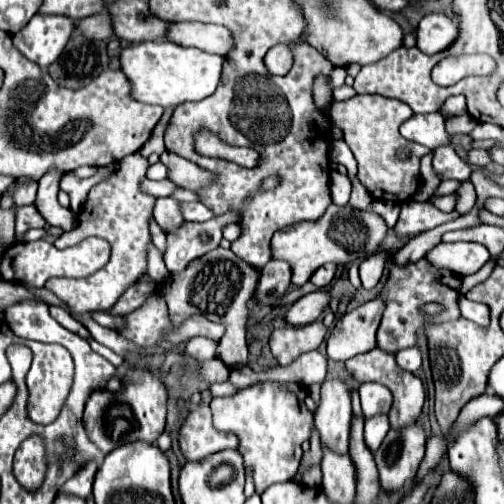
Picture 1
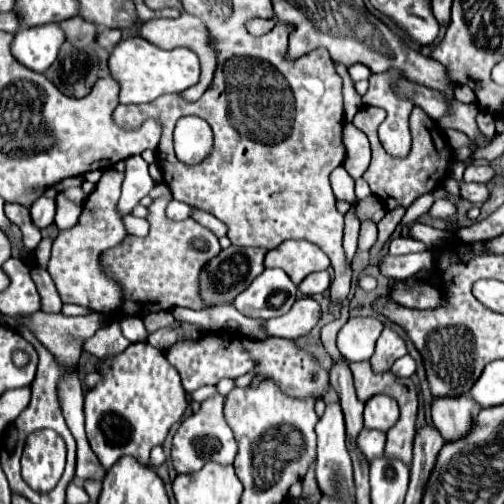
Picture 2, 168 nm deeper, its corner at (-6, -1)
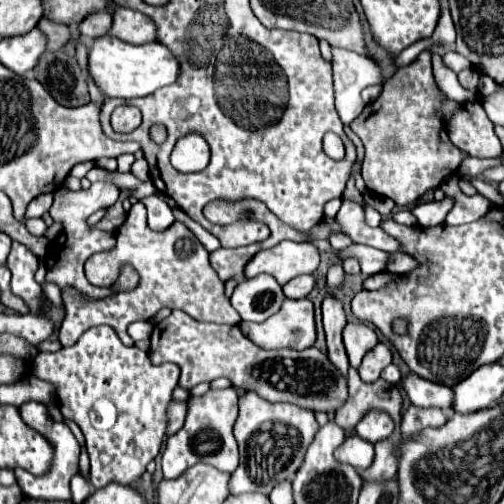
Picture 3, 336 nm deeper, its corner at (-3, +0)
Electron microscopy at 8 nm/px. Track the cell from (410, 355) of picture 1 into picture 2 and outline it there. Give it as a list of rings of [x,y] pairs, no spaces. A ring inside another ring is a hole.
[[[405,355],[405,357],[401,357],[401,359],[397,359],[397,361],[393,363],[391,371],[393,371],[395,375],[399,375],[399,377],[411,377],[411,375],[415,373],[415,361],[413,361],[409,355]]]

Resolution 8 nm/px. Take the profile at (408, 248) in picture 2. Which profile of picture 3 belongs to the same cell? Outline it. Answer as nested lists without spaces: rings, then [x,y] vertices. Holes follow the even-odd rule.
[[[342,198],[342,208],[336,214],[336,222],[340,222],[342,232],[348,234],[356,244],[368,244],[386,252],[400,252],[402,244],[386,234],[380,228],[370,228],[364,222],[362,206],[350,198]]]

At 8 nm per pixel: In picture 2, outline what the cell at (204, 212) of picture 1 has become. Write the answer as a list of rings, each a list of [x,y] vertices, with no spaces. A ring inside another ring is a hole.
[[[173,199],[173,201],[167,205],[165,215],[167,215],[169,219],[173,219],[173,221],[183,221],[183,219],[187,219],[187,217],[191,215],[191,207],[189,207],[187,203],[181,203],[181,201],[175,201],[175,199]]]

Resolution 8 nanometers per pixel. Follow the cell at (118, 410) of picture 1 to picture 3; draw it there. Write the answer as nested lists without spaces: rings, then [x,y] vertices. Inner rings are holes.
[[[110,326],[90,328],[70,348],[58,352],[38,352],[30,364],[32,374],[40,380],[52,382],[58,392],[58,404],[64,418],[74,420],[86,438],[90,454],[90,482],[102,488],[110,482],[132,484],[142,476],[148,462],[156,458],[166,436],[168,406],[174,402],[172,392],[178,386],[176,364],[152,364],[148,354],[136,346],[124,346]],[[108,398],[116,410],[118,420],[110,430],[98,430],[90,422],[94,404]]]

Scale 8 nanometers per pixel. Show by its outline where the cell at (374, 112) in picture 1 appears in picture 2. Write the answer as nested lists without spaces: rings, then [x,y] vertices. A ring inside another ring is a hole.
[[[361,107],[353,117],[353,125],[369,137],[371,151],[373,151],[371,165],[365,171],[363,179],[369,183],[373,195],[383,199],[383,205],[387,209],[395,209],[395,207],[407,209],[415,199],[419,199],[425,193],[435,191],[439,187],[439,183],[449,177],[451,153],[449,153],[447,139],[443,135],[441,127],[423,109],[415,107],[411,113],[411,121],[409,121],[411,123],[411,135],[413,135],[411,153],[405,159],[393,157],[383,149],[383,145],[379,143],[379,137],[377,137],[377,127],[383,123],[383,119],[385,119],[385,111],[379,107]],[[443,149],[445,149],[445,155],[443,155]],[[445,159],[447,159],[447,169],[445,169]]]

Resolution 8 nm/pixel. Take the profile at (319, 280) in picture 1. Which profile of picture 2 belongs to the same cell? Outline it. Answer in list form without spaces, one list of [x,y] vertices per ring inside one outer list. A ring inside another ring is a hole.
[[[317,271],[317,273],[307,275],[307,277],[297,285],[297,289],[299,289],[303,295],[315,295],[315,293],[327,291],[329,285],[331,285],[329,273],[327,273],[327,271]]]

